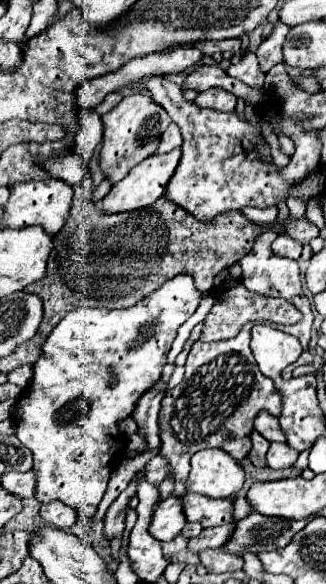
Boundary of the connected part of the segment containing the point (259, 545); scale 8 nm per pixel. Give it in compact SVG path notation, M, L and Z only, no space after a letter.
M252 512L244 520L234 524L232 536L222 546L224 552L242 556L244 552L260 554L268 550L278 550L290 542L290 538L302 530L306 522L288 522L284 518L264 516Z

